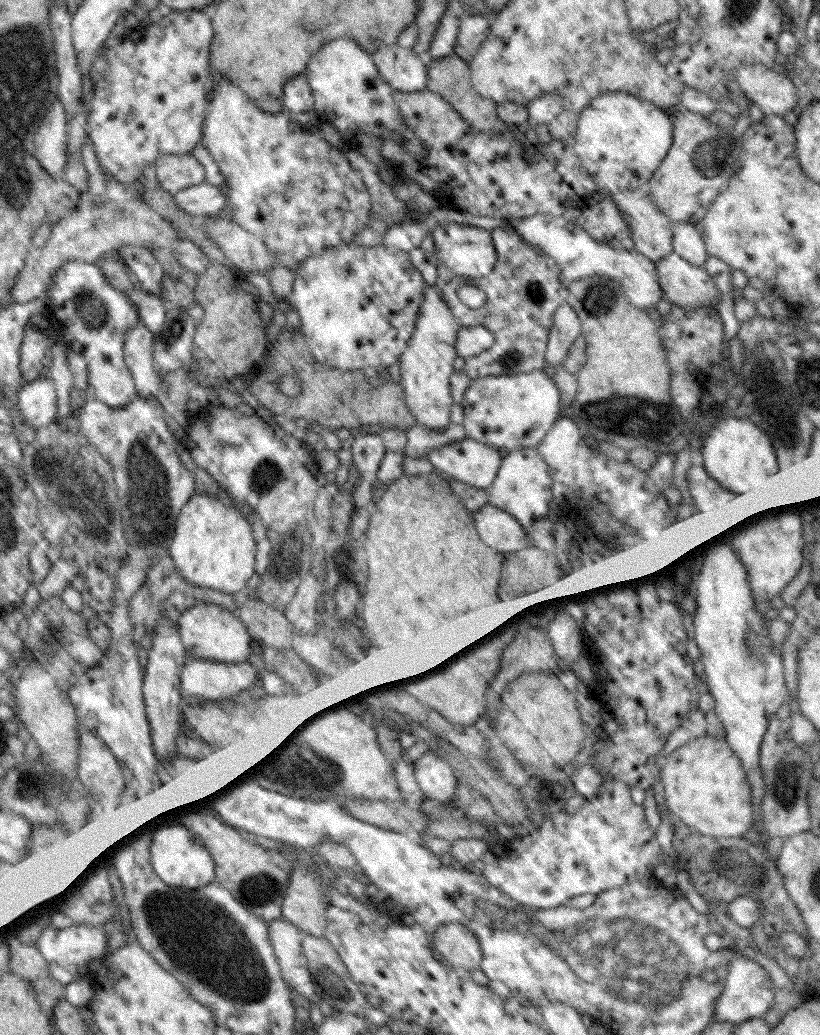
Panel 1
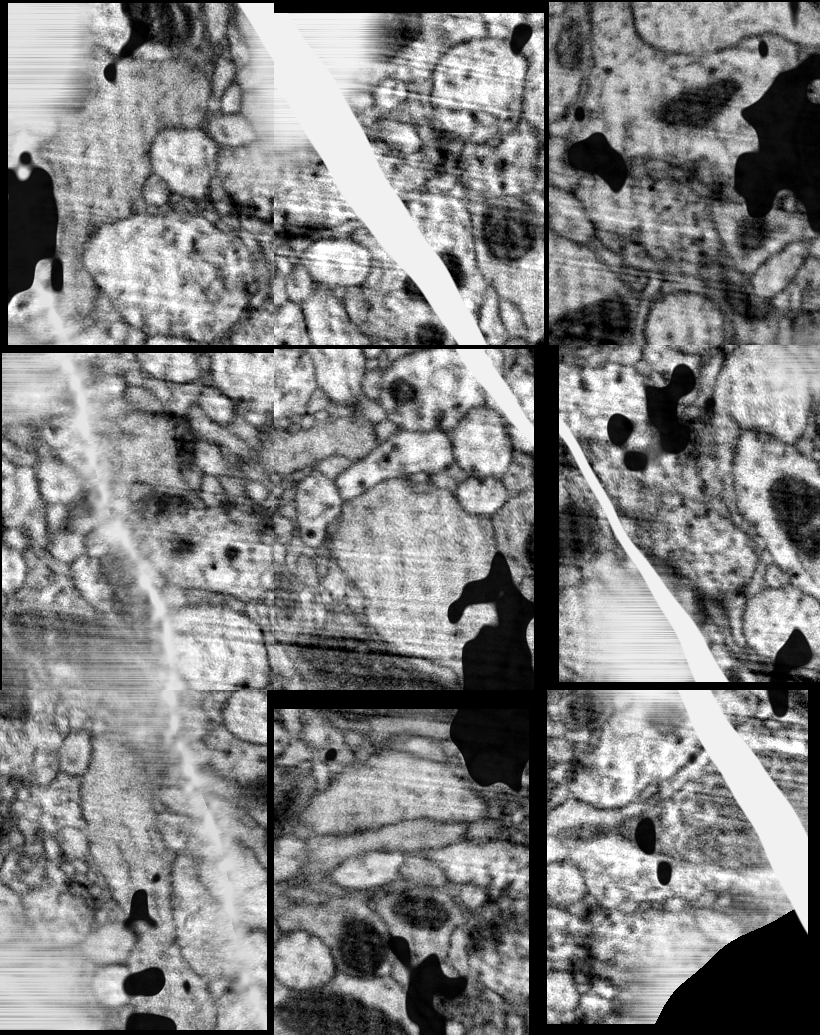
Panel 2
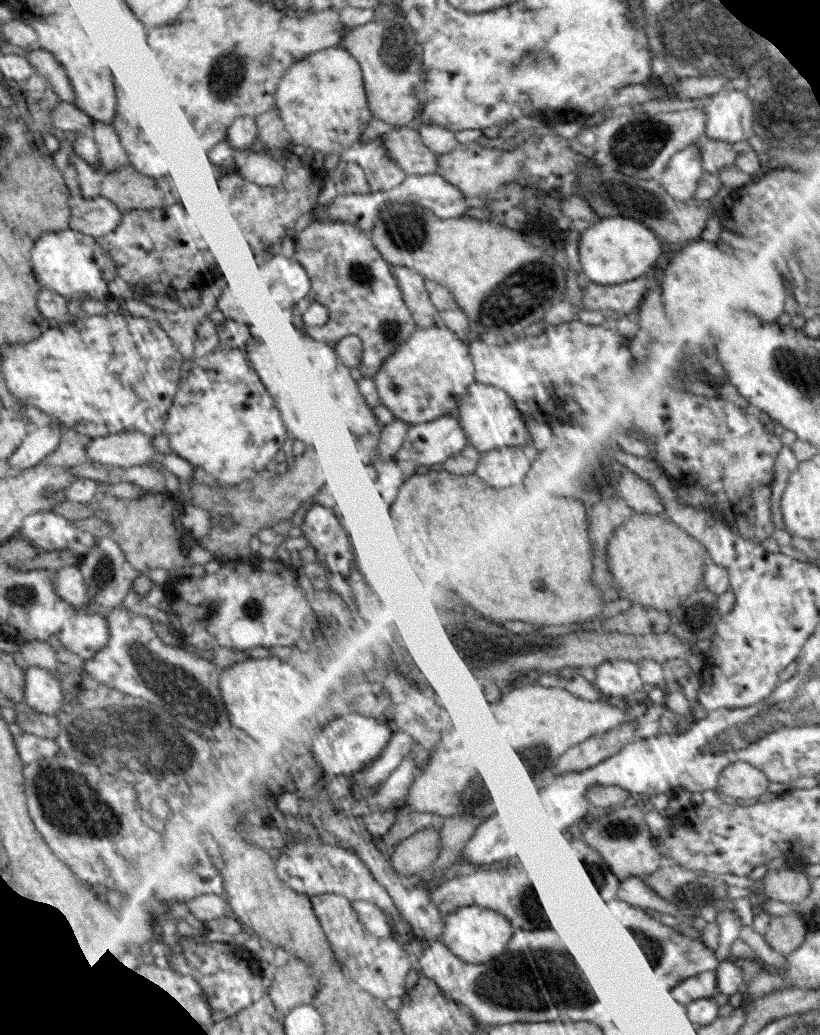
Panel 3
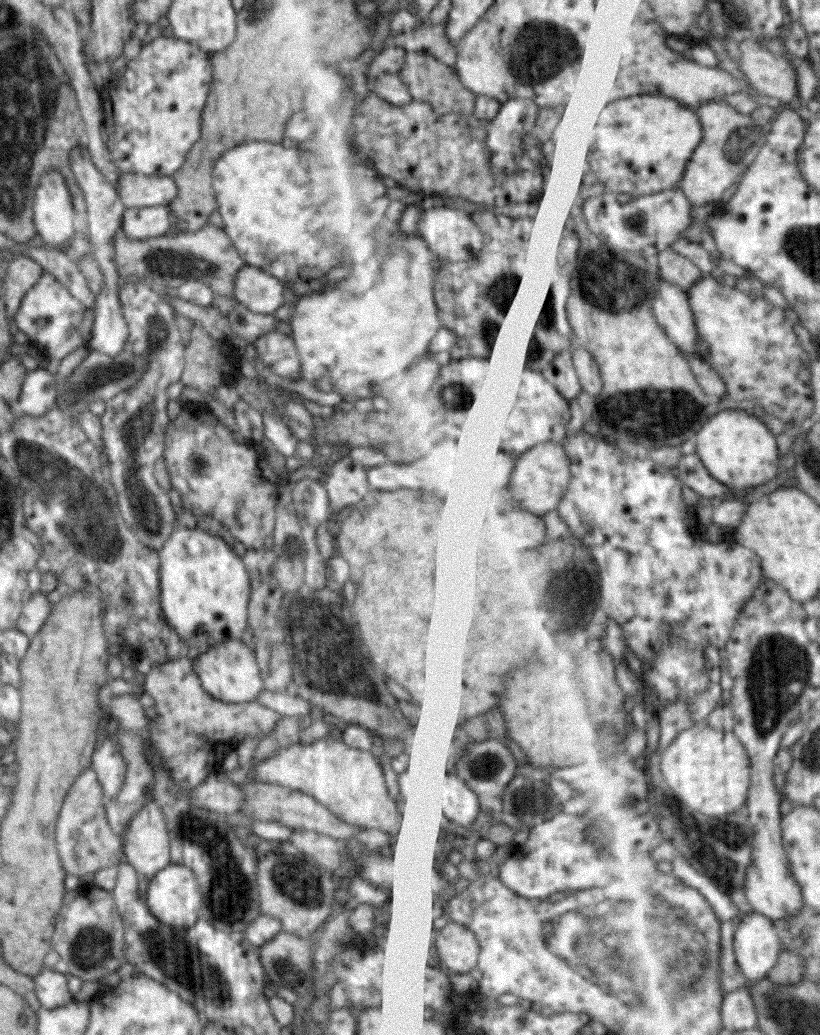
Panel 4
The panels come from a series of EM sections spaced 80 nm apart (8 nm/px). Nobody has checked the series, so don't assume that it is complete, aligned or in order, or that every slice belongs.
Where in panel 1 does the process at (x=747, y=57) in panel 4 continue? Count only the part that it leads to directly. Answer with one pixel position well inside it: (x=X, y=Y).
(x=775, y=95)

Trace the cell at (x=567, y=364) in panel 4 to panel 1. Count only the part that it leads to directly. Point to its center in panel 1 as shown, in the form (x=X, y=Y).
(x=566, y=329)

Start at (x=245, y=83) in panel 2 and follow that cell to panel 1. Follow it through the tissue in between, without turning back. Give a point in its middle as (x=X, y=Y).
(x=473, y=30)

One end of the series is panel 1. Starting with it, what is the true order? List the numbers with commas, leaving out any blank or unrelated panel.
1, 3, 2, 4

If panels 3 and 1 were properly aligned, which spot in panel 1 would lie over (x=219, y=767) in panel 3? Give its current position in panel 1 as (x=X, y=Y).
(x=126, y=566)

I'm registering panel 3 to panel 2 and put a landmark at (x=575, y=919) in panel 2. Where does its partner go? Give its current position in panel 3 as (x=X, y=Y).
(x=768, y=812)

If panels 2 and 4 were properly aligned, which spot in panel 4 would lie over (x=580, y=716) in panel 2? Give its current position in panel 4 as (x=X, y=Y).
(x=531, y=803)

